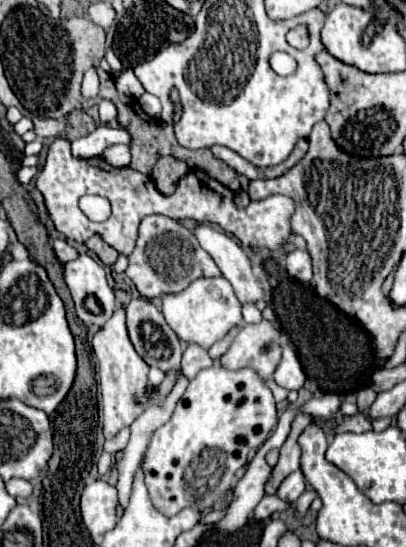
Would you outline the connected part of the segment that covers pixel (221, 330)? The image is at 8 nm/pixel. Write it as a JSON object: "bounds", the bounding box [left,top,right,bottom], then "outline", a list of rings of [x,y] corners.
{"bounds":[162,276,244,350],"outline":[[[224,276],[218,278],[198,278],[186,290],[178,294],[166,294],[162,298],[162,314],[168,326],[178,334],[178,338],[186,344],[198,344],[206,350],[222,340],[234,326],[244,324],[242,310],[236,294],[232,294],[232,286]]]}

